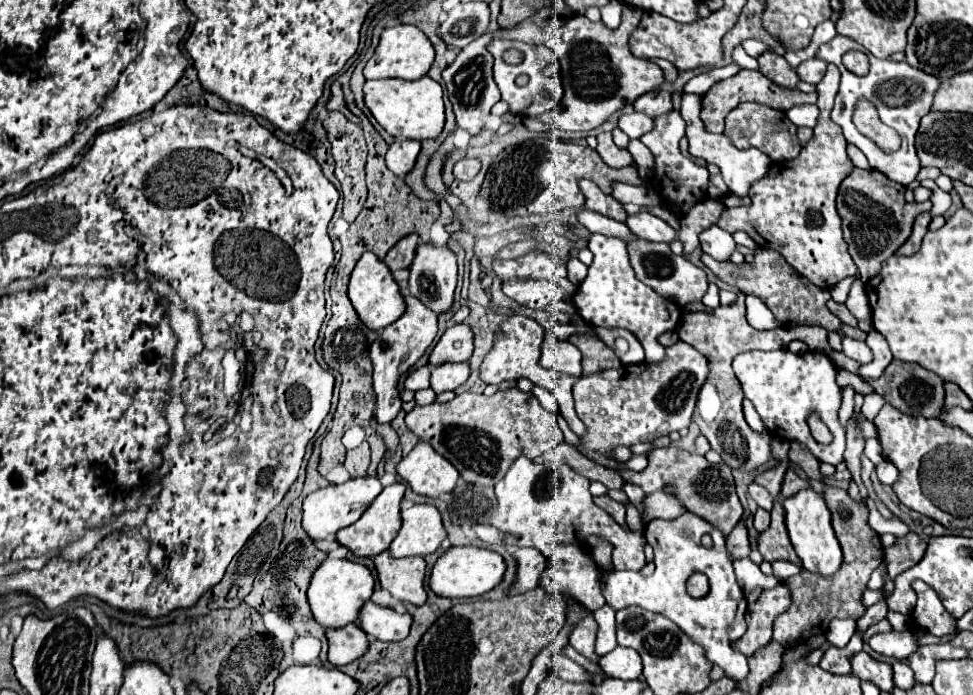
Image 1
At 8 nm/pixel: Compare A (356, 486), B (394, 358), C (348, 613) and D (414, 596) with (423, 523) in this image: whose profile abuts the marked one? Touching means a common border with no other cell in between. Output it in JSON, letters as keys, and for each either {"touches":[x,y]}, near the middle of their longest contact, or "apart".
{"A":"apart","B":"apart","C":"apart","D":{"touches":[403,555]}}

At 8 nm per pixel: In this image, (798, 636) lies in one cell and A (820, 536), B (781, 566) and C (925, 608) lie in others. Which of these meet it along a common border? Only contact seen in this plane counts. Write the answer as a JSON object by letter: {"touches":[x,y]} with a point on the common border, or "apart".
{"A":{"touches":[836,539]},"B":{"touches":[793,575]},"C":"apart"}

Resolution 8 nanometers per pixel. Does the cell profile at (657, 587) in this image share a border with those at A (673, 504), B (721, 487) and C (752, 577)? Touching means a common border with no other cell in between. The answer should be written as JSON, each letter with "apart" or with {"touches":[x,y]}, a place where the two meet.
{"A":{"touches":[666,518]},"B":{"touches":[707,521]},"C":{"touches":[737,580]}}

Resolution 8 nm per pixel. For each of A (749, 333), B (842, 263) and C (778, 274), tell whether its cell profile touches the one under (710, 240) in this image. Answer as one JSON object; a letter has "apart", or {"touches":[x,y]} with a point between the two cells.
{"A":"apart","B":{"touches":[724,229]},"C":{"touches":[714,258]}}

